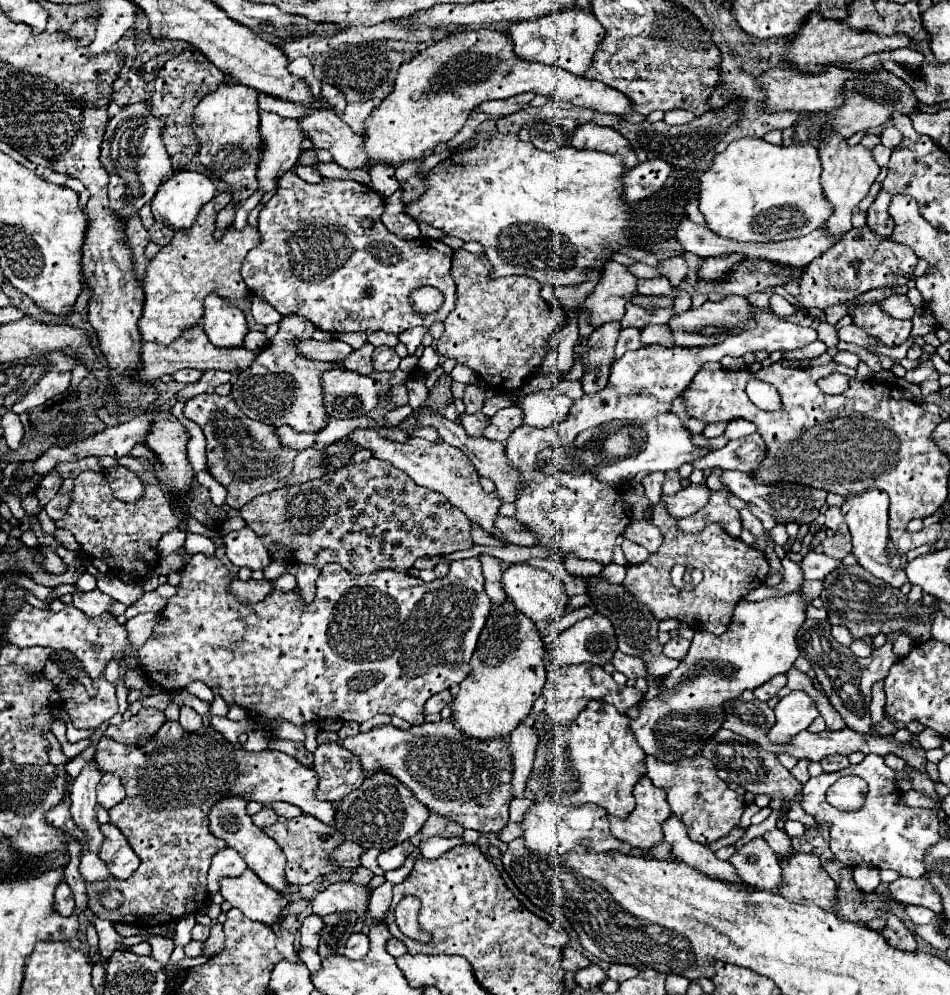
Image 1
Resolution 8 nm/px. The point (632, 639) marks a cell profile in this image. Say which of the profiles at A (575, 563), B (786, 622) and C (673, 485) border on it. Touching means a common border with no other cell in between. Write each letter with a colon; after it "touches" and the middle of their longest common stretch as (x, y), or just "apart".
A: touches (590, 574)
B: touches (669, 672)
C: apart

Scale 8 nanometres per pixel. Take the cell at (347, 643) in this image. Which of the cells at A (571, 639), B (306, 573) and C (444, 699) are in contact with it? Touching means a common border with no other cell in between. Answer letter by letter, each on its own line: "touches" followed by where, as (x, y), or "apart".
A: apart
B: touches (314, 593)
C: touches (432, 695)

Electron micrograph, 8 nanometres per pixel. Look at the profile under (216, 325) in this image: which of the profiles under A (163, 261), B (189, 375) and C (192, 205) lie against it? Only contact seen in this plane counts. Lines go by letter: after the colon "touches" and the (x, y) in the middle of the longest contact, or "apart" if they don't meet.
A: touches (218, 296)
B: apart
C: apart

